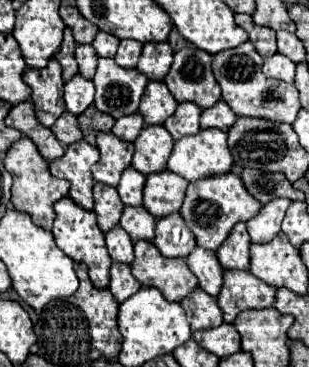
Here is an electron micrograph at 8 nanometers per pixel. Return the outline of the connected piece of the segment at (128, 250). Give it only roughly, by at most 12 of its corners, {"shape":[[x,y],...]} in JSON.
{"shape":[[119,225],[105,233],[115,261],[133,261],[133,241]]}

